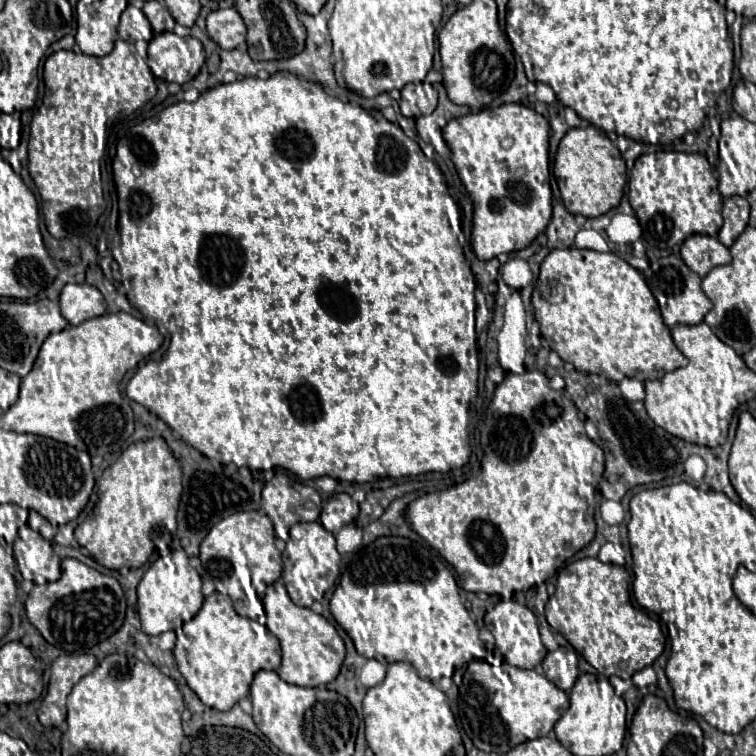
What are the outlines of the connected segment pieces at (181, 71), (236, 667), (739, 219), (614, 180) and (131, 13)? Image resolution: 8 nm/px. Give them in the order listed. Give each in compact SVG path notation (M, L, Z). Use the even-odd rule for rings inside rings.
M161 32L149 42L149 68L155 78L185 86L195 78L205 62L203 46L193 36L177 36L175 32Z
M217 588L211 596L205 598L203 608L199 610L199 614L183 624L183 634L185 640L179 642L174 647L173 654L183 678L187 680L189 688L199 696L199 700L205 706L211 706L215 710L229 710L233 708L241 698L249 696L249 686L253 682L253 676L259 670L275 670L279 674L279 666L283 664L283 652L279 648L279 638L271 634L271 630L267 628L267 612L264 620L253 620L239 616L235 610L235 604L243 604L241 602L233 602L229 594L221 594Z
M741 196L727 198L723 204L723 220L725 220L725 224L719 230L719 240L721 240L721 244L725 244L729 248L749 224L747 198L741 198Z
M595 126L571 128L557 150L553 174L561 192L563 206L571 214L581 214L585 218L599 218L611 208L619 206L623 188L627 182L627 168L617 146Z
M133 4L127 6L127 10L121 14L121 24L119 24L119 38L125 42L137 42L137 40L151 40L153 30L145 14L135 8Z

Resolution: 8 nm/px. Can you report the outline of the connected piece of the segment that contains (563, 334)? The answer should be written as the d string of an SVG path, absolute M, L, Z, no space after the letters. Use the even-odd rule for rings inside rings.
M551 250L541 262L531 302L541 336L579 372L603 374L609 382L621 382L625 376L645 382L687 364L673 344L645 278L613 252Z

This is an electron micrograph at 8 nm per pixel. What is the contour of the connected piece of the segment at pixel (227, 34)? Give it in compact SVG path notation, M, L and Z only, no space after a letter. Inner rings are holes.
M225 8L207 16L207 34L223 50L233 50L245 42L247 26L235 8Z

